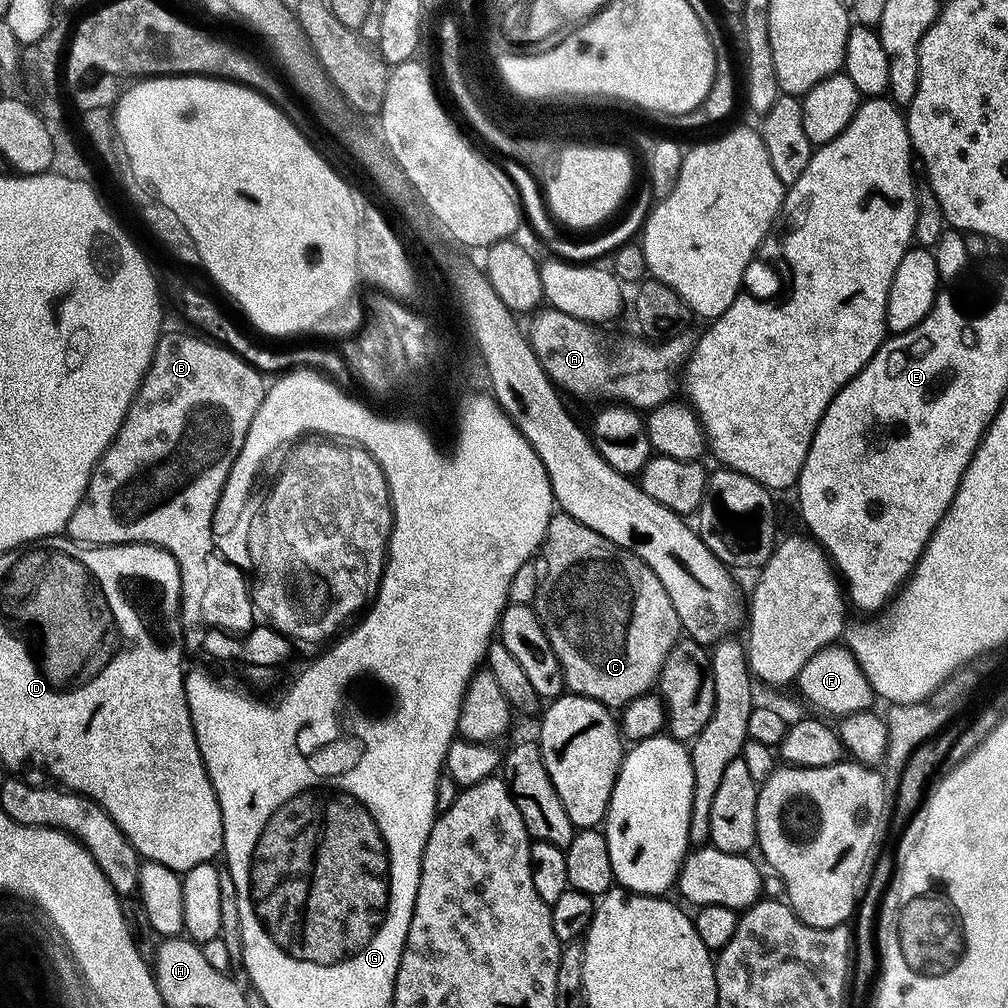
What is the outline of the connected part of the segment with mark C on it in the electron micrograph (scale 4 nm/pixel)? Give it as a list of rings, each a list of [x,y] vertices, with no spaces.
[[[561,510],[550,518],[548,529],[544,535],[544,542],[538,549],[538,560],[542,565],[542,575],[539,577],[536,586],[536,598],[534,601],[536,617],[539,618],[541,626],[544,627],[546,638],[558,658],[560,673],[564,675],[565,689],[574,696],[594,698],[613,710],[623,709],[625,704],[629,704],[630,701],[638,698],[642,693],[653,691],[663,663],[666,662],[667,655],[670,654],[671,648],[682,636],[680,619],[674,610],[674,602],[670,602],[670,594],[666,594],[662,582],[658,582],[658,574],[654,574],[654,570],[650,570],[650,566],[646,566],[646,562],[642,562],[642,558],[638,558],[635,552],[626,550],[622,546],[602,538],[602,534],[582,526],[582,522],[570,518]]]

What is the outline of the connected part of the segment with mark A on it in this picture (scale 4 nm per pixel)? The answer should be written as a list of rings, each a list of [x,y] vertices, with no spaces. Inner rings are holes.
[[[551,306],[531,313],[529,320],[532,321],[526,324],[527,340],[557,389],[584,400],[619,402],[633,410],[651,410],[673,399],[672,391],[678,388],[678,373],[697,342],[697,337],[691,336],[688,330],[660,343],[644,338],[624,340],[616,350],[615,364],[591,323],[562,314],[562,310]]]

